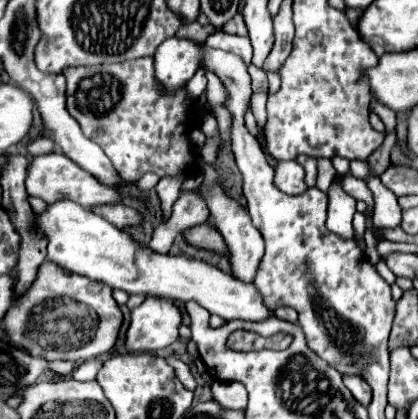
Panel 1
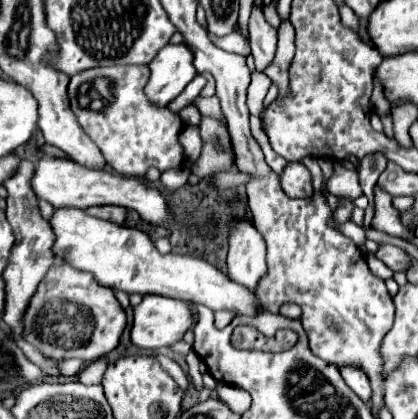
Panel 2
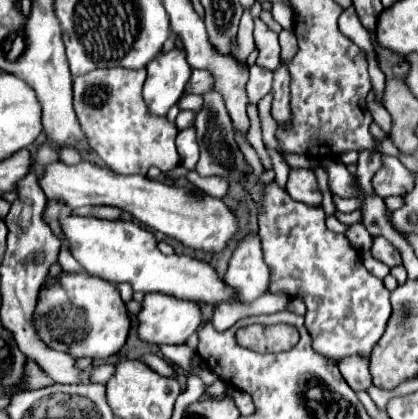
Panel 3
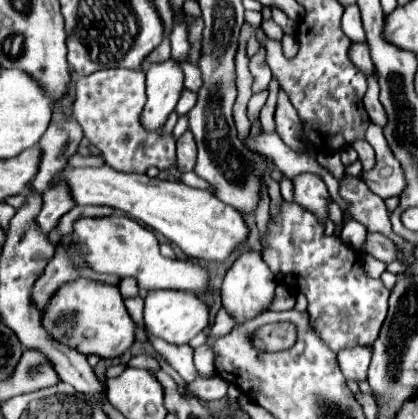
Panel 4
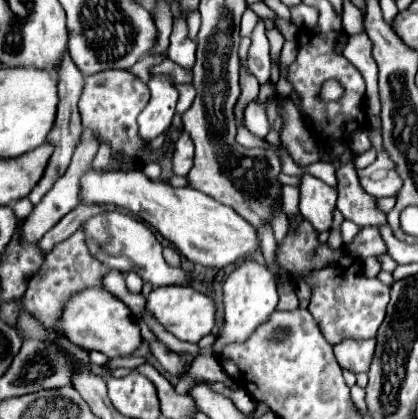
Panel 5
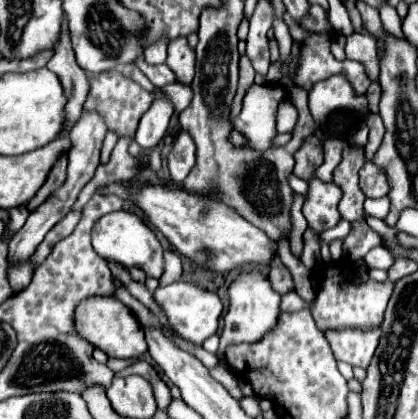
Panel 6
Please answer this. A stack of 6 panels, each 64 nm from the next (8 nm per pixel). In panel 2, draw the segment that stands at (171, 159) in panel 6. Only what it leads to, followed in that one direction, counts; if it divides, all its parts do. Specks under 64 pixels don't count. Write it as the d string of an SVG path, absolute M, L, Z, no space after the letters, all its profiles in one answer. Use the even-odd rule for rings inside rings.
M186 126L182 132L180 132L180 144L184 148L184 156L186 156L186 162L188 164L194 164L200 156L200 148L202 148L202 142L200 142L200 134L198 134L198 126Z

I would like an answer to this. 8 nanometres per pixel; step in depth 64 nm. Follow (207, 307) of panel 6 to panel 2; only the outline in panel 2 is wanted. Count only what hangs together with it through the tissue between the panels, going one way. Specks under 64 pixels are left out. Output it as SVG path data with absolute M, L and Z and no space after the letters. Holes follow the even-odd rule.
M148 294L144 300L134 308L134 326L132 326L132 344L138 348L164 348L170 346L192 328L194 316L192 316L192 306L184 304L182 300L172 300L166 296L156 296Z

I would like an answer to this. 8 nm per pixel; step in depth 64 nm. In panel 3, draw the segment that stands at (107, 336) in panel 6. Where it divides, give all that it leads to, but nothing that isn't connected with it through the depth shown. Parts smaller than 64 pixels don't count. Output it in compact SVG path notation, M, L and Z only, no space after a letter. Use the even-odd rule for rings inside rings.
M64 272L40 292L34 312L34 326L40 338L54 350L62 350L62 344L66 344L68 352L76 358L90 356L94 360L102 360L118 354L126 344L130 316L118 288L112 282L88 274Z

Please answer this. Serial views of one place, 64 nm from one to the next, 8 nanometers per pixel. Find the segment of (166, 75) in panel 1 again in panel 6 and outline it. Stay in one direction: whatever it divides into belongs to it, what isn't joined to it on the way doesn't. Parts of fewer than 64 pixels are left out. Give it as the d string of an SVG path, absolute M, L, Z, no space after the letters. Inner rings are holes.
M156 88L156 92L154 92L154 102L152 102L152 106L148 108L148 112L142 116L134 140L136 140L142 148L146 148L146 150L158 146L158 142L160 142L162 136L166 134L166 128L168 128L168 122L170 122L170 116L172 116L172 114L174 114L172 104L170 104L170 102L160 94L160 90Z

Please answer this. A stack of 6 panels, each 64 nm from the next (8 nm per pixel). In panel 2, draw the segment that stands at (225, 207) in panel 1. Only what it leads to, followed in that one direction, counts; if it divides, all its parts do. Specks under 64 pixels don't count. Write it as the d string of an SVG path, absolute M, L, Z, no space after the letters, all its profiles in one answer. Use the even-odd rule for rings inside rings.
M250 222L230 224L228 248L228 278L246 286L256 294L258 282L266 274L266 244L260 232Z

